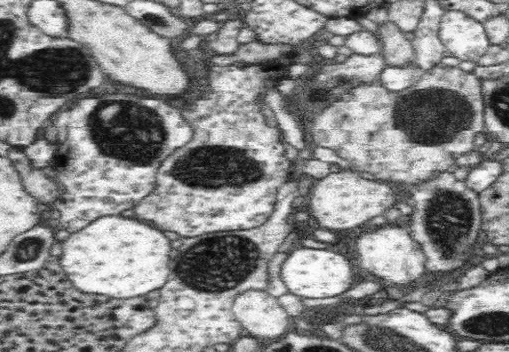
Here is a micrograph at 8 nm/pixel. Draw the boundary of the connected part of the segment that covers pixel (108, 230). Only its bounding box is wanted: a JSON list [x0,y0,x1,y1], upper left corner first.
[60,214,174,298]

